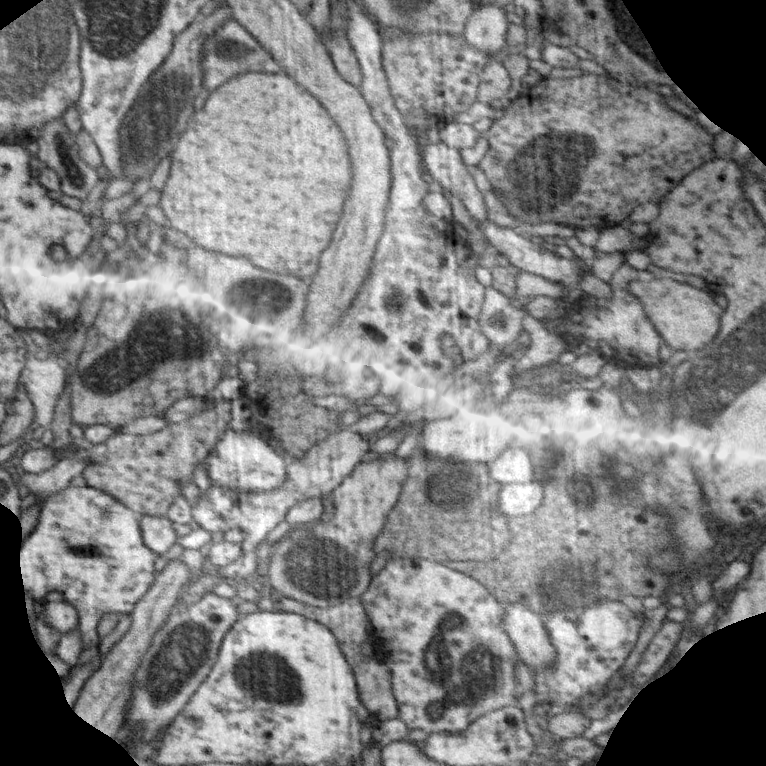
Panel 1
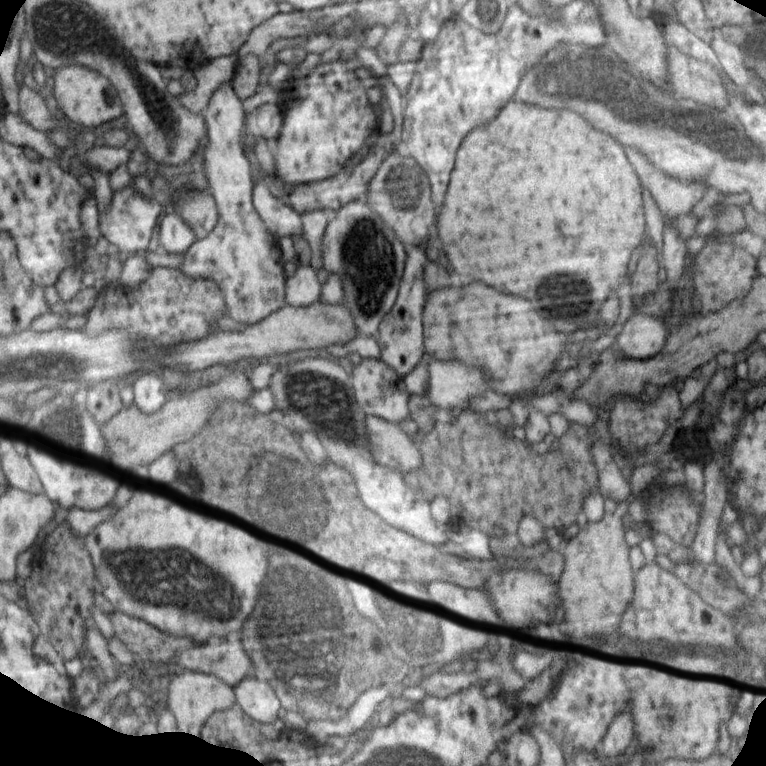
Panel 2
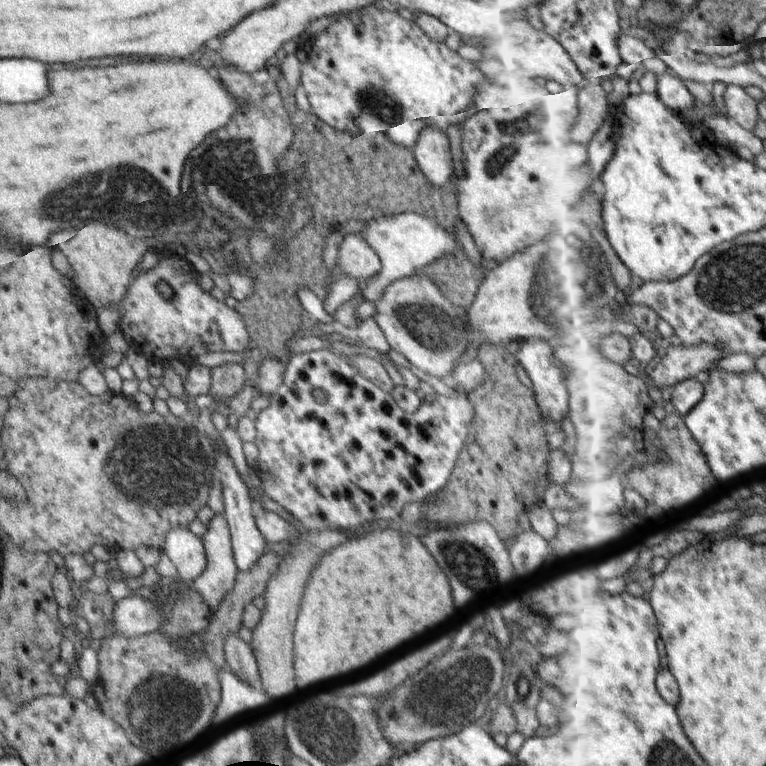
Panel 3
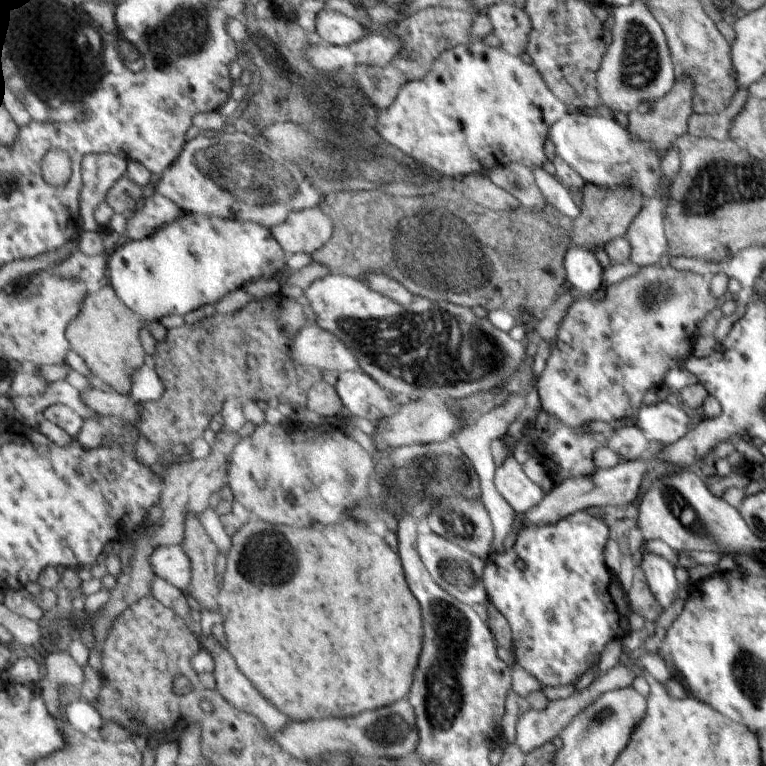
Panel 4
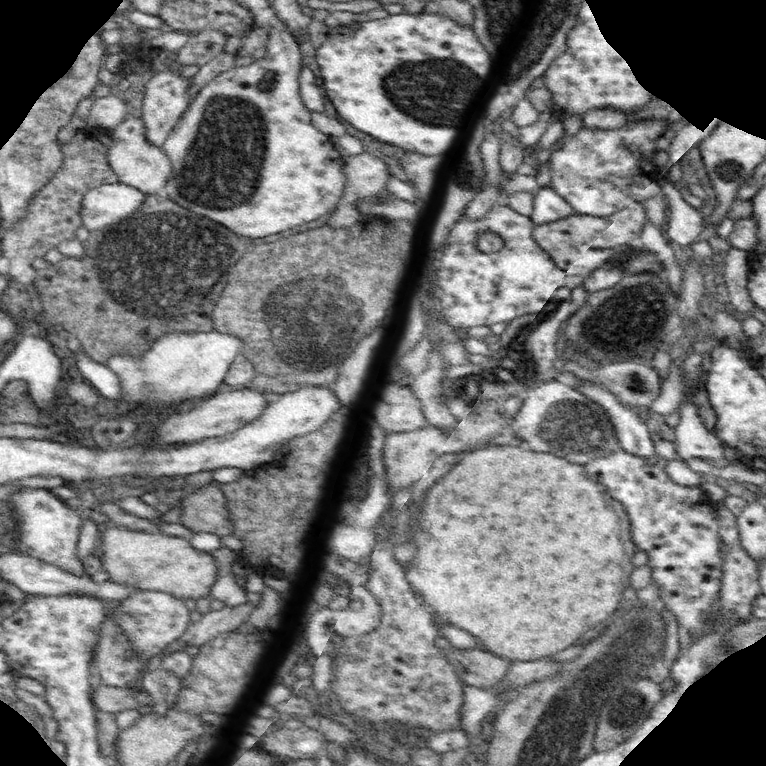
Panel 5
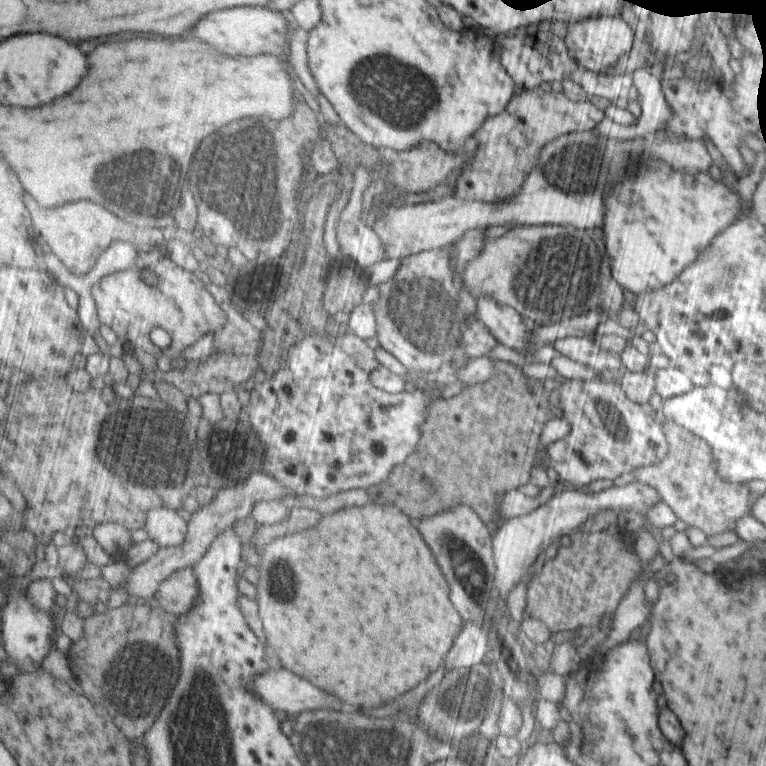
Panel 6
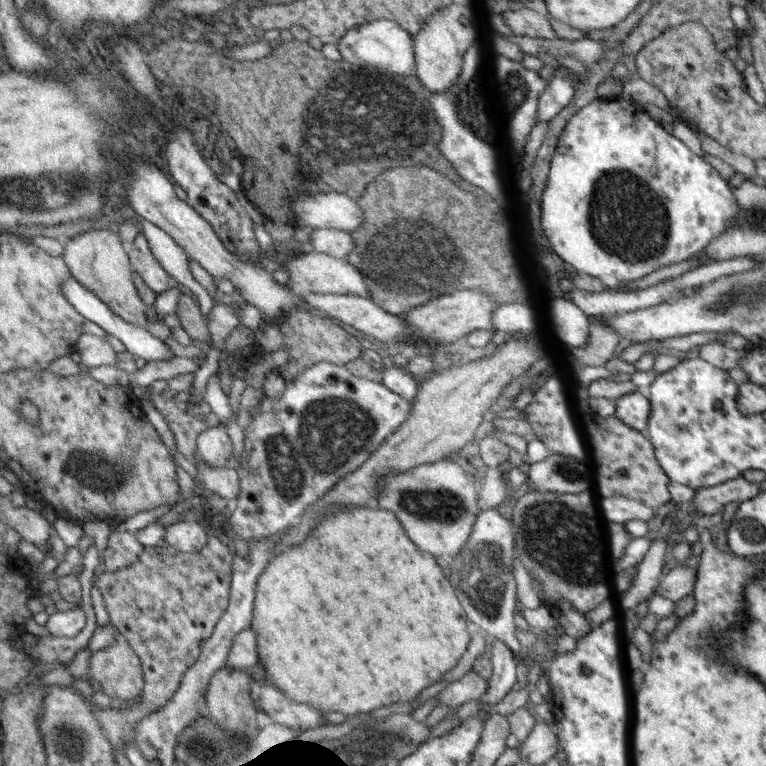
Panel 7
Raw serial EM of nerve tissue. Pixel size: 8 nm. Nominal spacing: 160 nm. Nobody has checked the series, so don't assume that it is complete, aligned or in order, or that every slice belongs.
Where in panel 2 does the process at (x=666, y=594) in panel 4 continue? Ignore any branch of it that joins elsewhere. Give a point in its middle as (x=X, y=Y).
(x=239, y=253)

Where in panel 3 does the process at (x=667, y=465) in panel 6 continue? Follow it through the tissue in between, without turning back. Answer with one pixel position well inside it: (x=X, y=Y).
(x=684, y=479)

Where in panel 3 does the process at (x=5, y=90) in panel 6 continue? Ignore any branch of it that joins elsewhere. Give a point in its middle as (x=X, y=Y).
(x=18, y=82)

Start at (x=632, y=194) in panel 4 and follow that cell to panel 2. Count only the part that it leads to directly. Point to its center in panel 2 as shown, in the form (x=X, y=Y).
(x=133, y=437)

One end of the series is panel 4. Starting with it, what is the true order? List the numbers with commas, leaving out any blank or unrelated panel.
4, 2, 5, 7, 1, 3, 6

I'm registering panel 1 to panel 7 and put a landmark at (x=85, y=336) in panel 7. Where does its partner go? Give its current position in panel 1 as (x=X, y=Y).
(x=649, y=244)

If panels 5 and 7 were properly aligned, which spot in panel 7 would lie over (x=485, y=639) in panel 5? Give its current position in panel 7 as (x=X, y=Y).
(x=250, y=641)

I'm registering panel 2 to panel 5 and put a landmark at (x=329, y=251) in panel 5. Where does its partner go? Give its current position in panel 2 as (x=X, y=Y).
(x=242, y=501)

